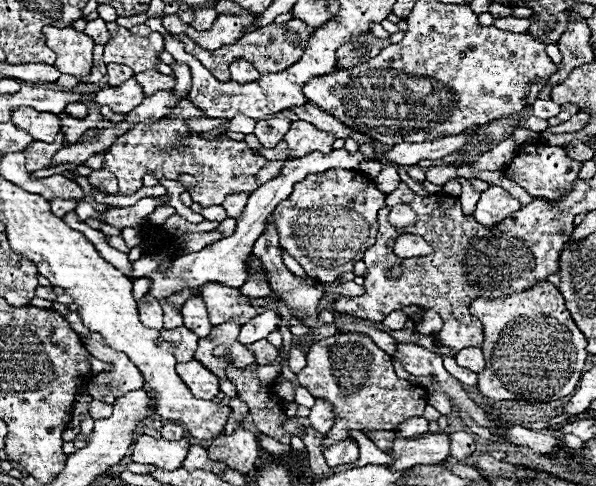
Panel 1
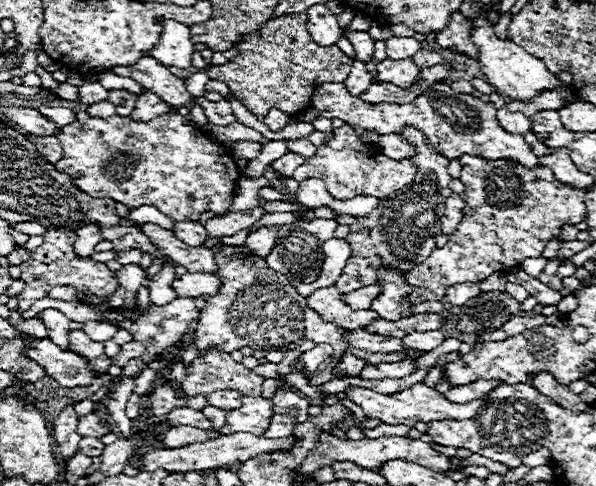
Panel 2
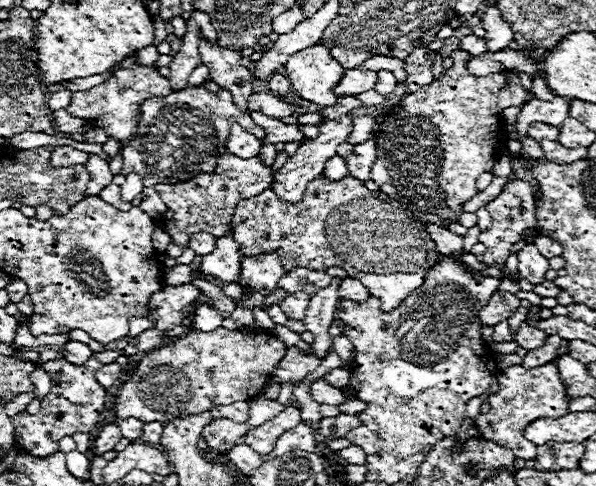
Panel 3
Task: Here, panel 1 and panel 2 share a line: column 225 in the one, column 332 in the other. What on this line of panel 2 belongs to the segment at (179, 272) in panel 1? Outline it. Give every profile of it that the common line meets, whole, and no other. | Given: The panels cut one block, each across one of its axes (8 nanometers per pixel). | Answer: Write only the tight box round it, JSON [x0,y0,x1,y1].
[291,238,350,297]

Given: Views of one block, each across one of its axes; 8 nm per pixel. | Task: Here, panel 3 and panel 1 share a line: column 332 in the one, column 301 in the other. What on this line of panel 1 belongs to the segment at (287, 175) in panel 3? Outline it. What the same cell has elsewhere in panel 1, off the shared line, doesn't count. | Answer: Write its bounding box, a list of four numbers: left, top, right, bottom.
[284,120,336,160]

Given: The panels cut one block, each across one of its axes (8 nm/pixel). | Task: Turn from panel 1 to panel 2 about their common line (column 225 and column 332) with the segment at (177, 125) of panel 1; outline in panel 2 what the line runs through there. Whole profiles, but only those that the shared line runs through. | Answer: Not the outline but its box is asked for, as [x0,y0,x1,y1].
[294,124,416,200]

